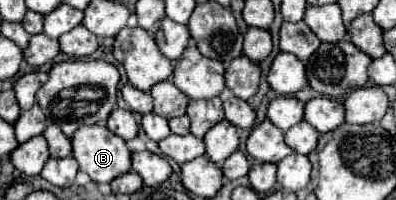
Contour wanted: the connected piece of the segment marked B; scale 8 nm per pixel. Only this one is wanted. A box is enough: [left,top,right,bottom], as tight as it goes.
[71,125,131,183]

